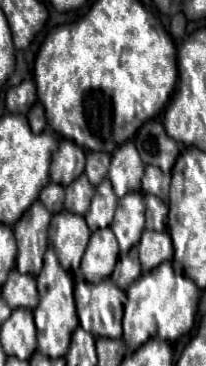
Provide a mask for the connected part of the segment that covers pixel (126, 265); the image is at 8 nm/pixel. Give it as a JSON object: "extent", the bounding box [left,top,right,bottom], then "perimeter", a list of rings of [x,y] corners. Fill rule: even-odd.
{"extent":[117,248,141,290],"perimeter":[[[133,248],[129,254],[125,254],[119,260],[119,276],[117,276],[117,286],[121,286],[121,290],[127,290],[127,286],[131,282],[135,282],[141,274],[141,266],[139,266],[139,258],[137,258],[137,250]]]}

